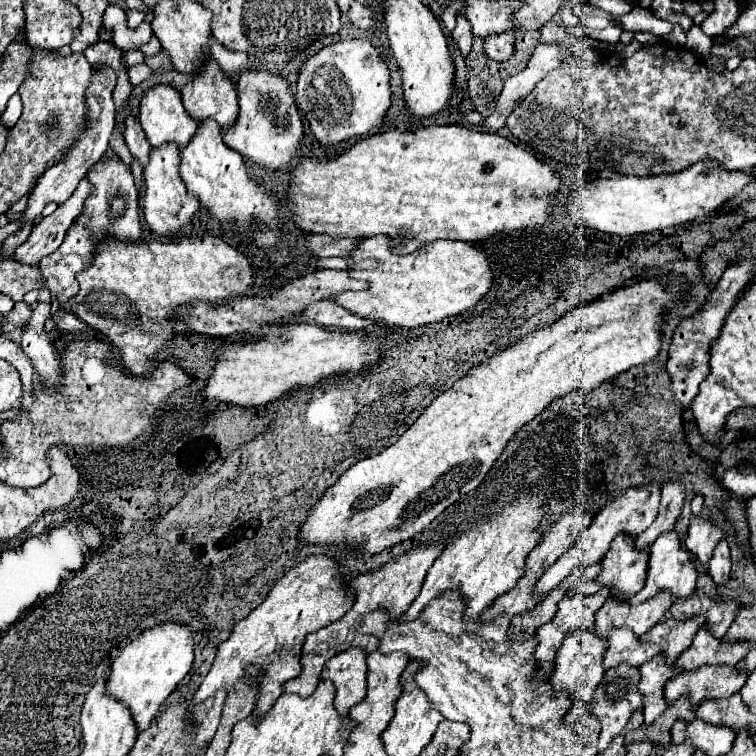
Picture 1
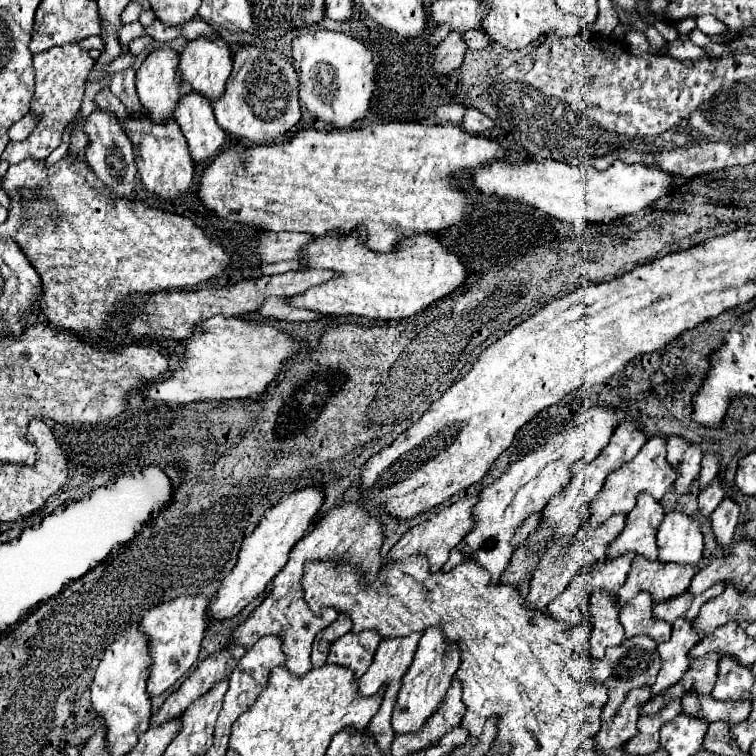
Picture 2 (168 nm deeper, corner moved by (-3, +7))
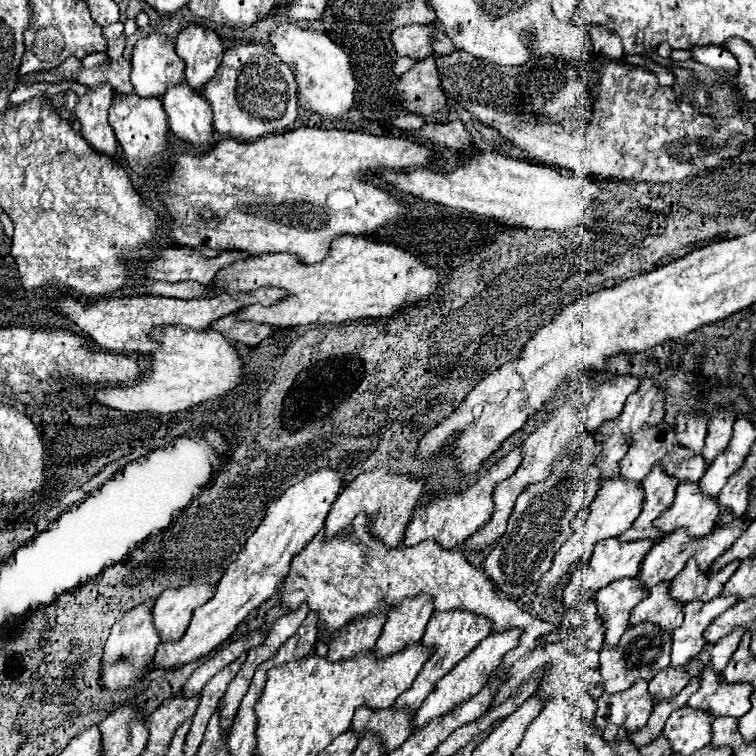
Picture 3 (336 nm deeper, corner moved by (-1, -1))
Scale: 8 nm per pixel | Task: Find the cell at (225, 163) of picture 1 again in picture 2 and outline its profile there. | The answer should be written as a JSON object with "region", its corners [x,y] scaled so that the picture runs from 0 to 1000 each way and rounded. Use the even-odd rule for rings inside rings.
{"region":[[[259,123],[241,128],[230,157],[238,165],[241,179],[246,181],[257,216],[275,216],[294,200],[299,176],[286,165],[283,144],[275,131]]]}

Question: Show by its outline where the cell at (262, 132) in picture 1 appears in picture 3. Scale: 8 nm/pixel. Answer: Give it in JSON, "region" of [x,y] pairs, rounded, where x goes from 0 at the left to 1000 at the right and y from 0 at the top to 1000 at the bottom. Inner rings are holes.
{"region":[[[312,60],[296,67],[294,86],[288,89],[288,97],[270,110],[272,115],[265,118],[267,128],[278,134],[283,147],[283,171],[294,179],[317,184],[317,187],[333,187],[344,184],[357,176],[376,176],[384,171],[384,165],[394,155],[394,131],[392,131],[392,104],[389,97],[349,60]]]}

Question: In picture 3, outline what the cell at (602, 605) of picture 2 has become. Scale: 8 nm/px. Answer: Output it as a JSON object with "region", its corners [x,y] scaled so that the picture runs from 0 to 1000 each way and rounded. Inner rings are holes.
{"region":[[[844,763],[817,766],[788,784],[791,813],[799,821],[804,853],[817,851],[817,845],[831,832],[833,808],[849,792],[854,792],[854,787],[857,787],[857,779],[849,774],[849,769]]]}

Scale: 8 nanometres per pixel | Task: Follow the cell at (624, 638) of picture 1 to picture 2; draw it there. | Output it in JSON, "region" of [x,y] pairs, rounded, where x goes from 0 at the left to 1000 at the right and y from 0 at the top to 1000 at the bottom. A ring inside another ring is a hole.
{"region":[[[847,784],[831,803],[820,806],[820,824],[828,835],[828,843],[854,840],[868,851],[878,851],[886,845],[889,827],[886,824],[865,824],[862,819],[862,795],[860,787]]]}

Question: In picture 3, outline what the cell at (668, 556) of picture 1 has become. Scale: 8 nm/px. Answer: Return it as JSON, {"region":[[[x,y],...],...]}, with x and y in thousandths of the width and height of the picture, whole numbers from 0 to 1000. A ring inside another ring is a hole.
{"region":[[[902,636],[894,644],[892,665],[865,689],[865,694],[881,705],[892,700],[907,700],[913,710],[929,710],[942,702],[950,689],[950,657],[931,655],[923,639]]]}

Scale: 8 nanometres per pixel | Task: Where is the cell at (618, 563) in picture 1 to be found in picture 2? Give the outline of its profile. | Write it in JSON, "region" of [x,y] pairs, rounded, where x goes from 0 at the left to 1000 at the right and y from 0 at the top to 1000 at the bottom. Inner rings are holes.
{"region":[[[847,655],[841,671],[828,684],[825,702],[807,718],[803,742],[815,739],[825,731],[849,734],[857,742],[868,742],[870,724],[868,724],[868,700],[878,687],[876,668],[865,663],[860,655]]]}

